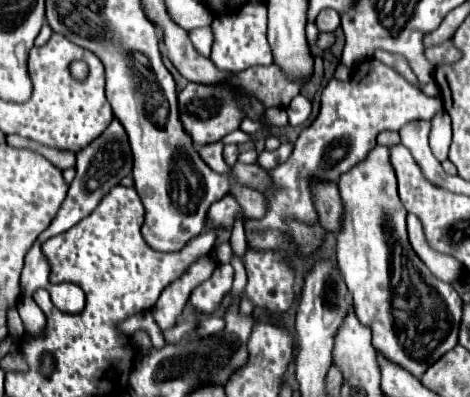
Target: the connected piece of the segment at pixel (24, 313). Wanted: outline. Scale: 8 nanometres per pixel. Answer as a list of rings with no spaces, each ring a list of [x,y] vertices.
[[[22,298],[18,304],[18,312],[20,318],[24,322],[24,330],[30,336],[40,336],[46,328],[46,316],[44,312],[38,308],[38,304],[32,298]]]

